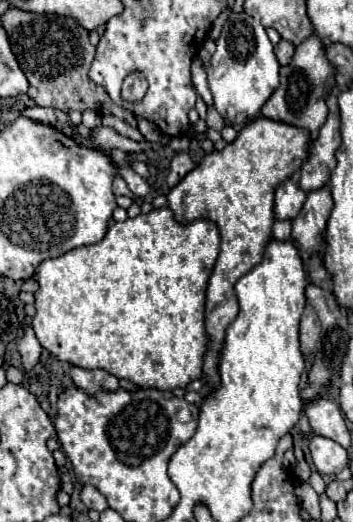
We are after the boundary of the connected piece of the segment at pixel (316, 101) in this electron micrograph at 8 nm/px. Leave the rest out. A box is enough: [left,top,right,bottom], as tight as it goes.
[261,32,335,140]

